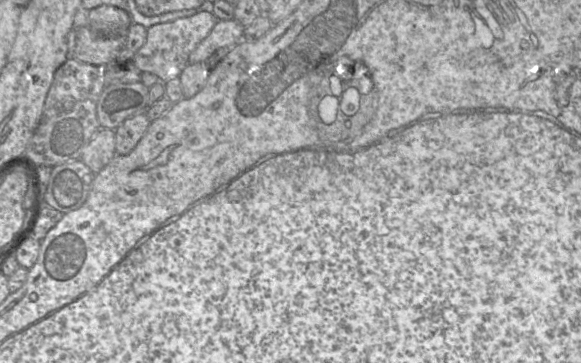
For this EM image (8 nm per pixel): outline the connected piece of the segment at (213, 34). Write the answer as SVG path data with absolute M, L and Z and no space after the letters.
M235 19L218 20L208 36L189 55L188 63L204 62L217 49L235 46L243 39L244 28Z

